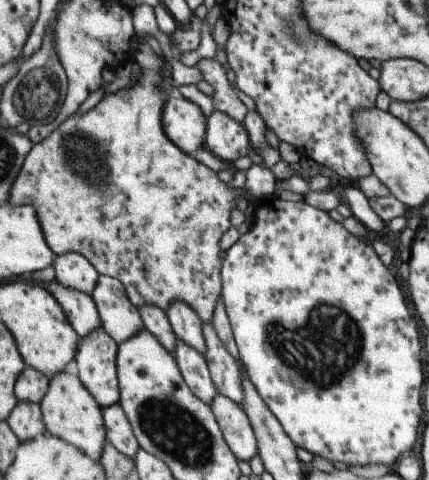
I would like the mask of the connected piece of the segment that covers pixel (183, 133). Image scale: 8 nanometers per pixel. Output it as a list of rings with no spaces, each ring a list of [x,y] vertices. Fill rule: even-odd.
[[[167,96],[159,118],[165,138],[181,152],[191,154],[193,150],[203,147],[206,118],[193,102],[180,96]]]

